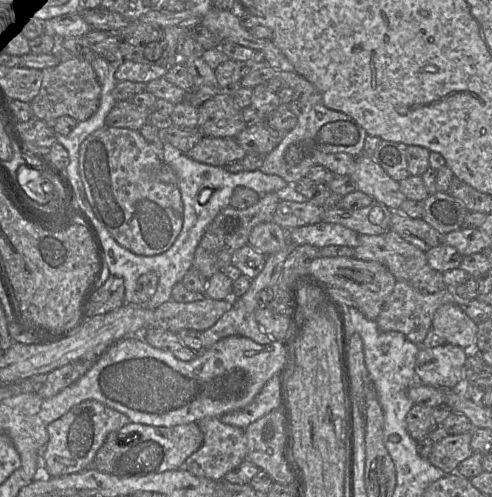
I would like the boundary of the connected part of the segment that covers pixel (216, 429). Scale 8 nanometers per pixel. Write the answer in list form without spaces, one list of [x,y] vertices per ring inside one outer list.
[[[219,417],[203,418],[197,424],[203,433],[203,443],[185,460],[183,467],[195,476],[223,480],[226,473],[247,458],[245,429],[223,424]]]

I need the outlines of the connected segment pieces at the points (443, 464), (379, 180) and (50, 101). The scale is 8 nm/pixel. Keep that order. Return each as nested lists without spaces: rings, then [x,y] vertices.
[[[471,433],[447,435],[434,444],[428,460],[446,474],[454,473],[462,461],[474,454],[471,438]]]
[[[361,154],[355,160],[354,171],[349,176],[355,181],[357,190],[383,203],[392,211],[399,211],[406,199],[400,191],[399,182],[392,179],[371,156]]]
[[[59,41],[55,52],[60,56],[60,63],[55,67],[42,70],[43,78],[39,93],[30,103],[33,116],[48,124],[52,124],[60,116],[70,116],[78,122],[87,120],[97,111],[100,105],[101,85],[94,68],[91,62],[78,59],[68,52],[61,51]]]

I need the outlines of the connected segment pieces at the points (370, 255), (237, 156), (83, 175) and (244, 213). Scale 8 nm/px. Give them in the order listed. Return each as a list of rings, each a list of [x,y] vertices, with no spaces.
[[[391,230],[381,235],[359,235],[353,257],[358,260],[380,263],[394,275],[397,281],[407,282],[422,293],[436,293],[447,288],[443,273],[429,265],[426,252]]]
[[[204,136],[186,155],[204,164],[224,167],[227,163],[242,160],[246,152],[235,138]]]
[[[104,126],[85,138],[79,150],[79,175],[86,197],[97,219],[124,248],[142,256],[166,252],[175,242],[183,226],[183,202],[177,185],[152,178],[151,170],[161,165],[158,153],[138,130]]]
[[[267,193],[261,195],[259,201],[251,207],[236,209],[228,206],[224,208],[205,230],[194,254],[193,267],[206,279],[221,271],[224,266],[231,263],[233,253],[248,244],[249,236],[254,227],[273,221],[279,202],[277,193]]]

